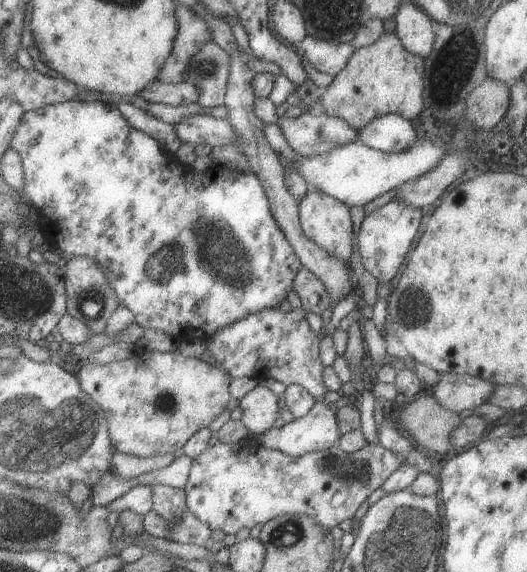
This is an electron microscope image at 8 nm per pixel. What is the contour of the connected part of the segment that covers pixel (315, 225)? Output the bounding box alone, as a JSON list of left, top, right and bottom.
[299,188,356,264]

